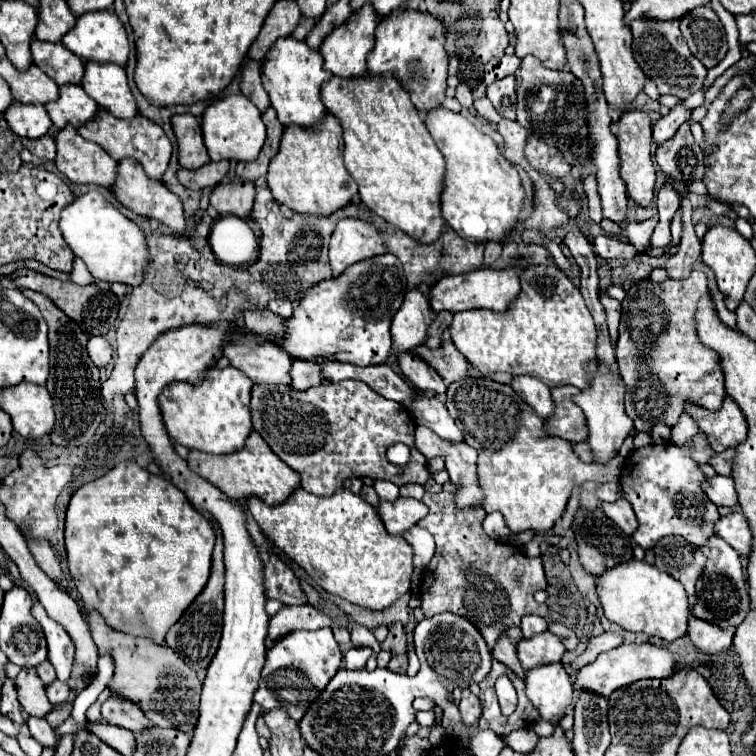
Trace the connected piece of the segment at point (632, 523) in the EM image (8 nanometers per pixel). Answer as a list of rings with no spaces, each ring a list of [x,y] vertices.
[[[618,498],[618,500],[612,502],[612,504],[604,504],[602,510],[604,510],[604,514],[606,514],[624,534],[632,534],[632,532],[636,530],[638,522],[636,522],[634,510],[632,510],[632,506],[628,504],[628,500]]]

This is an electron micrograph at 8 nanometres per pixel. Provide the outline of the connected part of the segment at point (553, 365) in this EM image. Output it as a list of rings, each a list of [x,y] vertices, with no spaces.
[[[554,264],[534,266],[532,282],[524,280],[520,298],[506,312],[470,310],[454,314],[450,338],[482,376],[508,372],[512,376],[538,378],[550,388],[570,384],[584,390],[598,368],[594,318],[578,286]]]

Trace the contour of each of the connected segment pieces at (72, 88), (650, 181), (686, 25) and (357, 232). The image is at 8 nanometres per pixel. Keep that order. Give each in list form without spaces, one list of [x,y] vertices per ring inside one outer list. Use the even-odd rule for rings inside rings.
[[[64,84],[60,86],[60,98],[52,104],[46,104],[46,110],[56,128],[64,128],[66,124],[80,128],[94,118],[98,104],[82,90],[82,86]]]
[[[628,110],[622,114],[618,122],[612,124],[612,134],[618,138],[618,154],[620,154],[620,176],[628,188],[628,196],[640,204],[648,206],[654,196],[654,182],[656,170],[652,164],[652,122],[646,112],[642,110]]]
[[[710,6],[694,8],[694,12],[682,16],[680,30],[688,48],[706,68],[714,68],[728,52],[724,26]]]
[[[340,220],[330,240],[330,266],[340,276],[348,266],[386,252],[378,230],[362,220]]]

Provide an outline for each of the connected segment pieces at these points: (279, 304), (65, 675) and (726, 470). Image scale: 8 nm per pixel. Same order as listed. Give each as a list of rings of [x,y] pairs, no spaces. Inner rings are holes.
[[[272,300],[268,304],[268,310],[278,314],[278,316],[282,316],[284,320],[288,320],[292,316],[292,304],[288,300]]]
[[[34,602],[32,616],[40,622],[40,626],[44,630],[44,636],[48,642],[48,660],[56,668],[58,680],[66,682],[70,678],[70,668],[74,662],[74,644],[72,644],[70,636],[66,634],[66,630],[42,612],[44,612],[44,608],[38,602]]]
[[[724,450],[722,454],[716,454],[710,464],[714,466],[714,470],[718,474],[724,474],[724,476],[732,476],[732,466],[734,466],[734,450]]]

